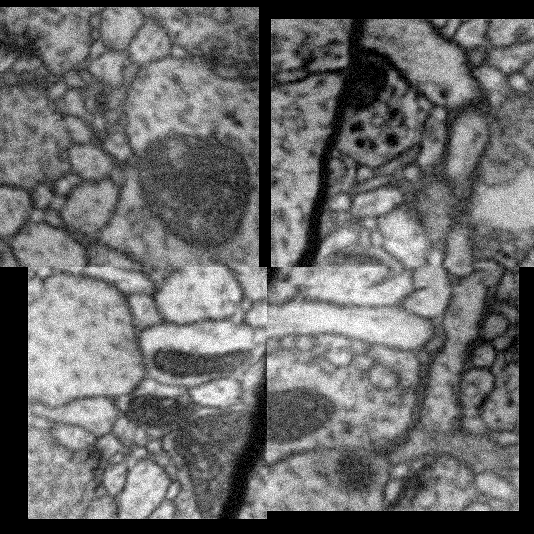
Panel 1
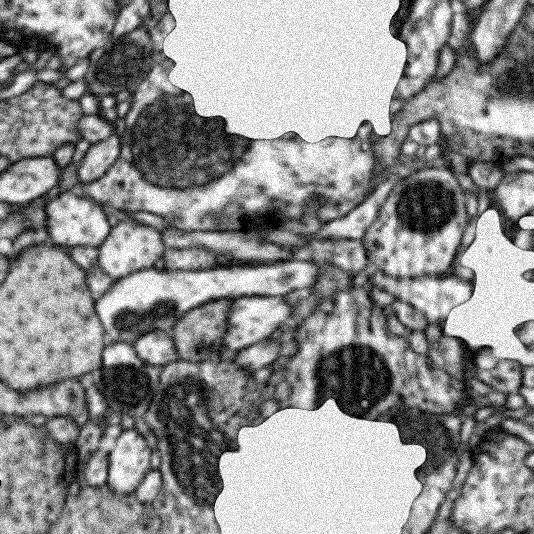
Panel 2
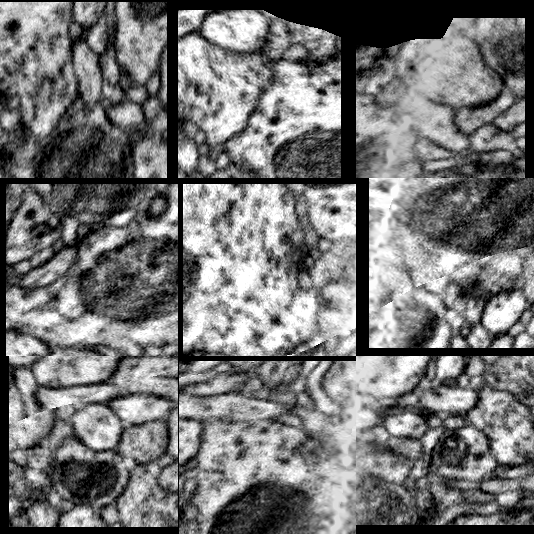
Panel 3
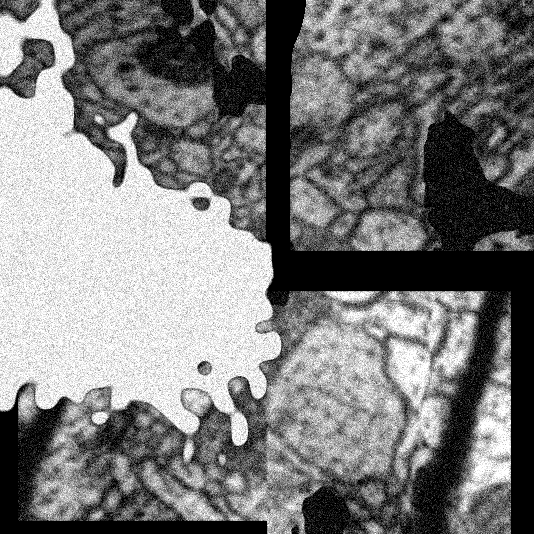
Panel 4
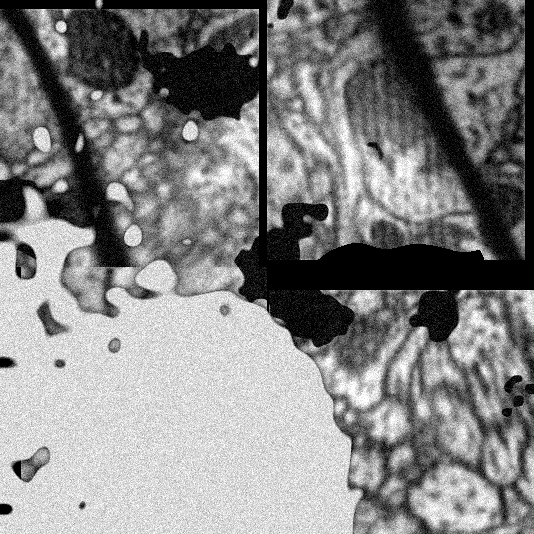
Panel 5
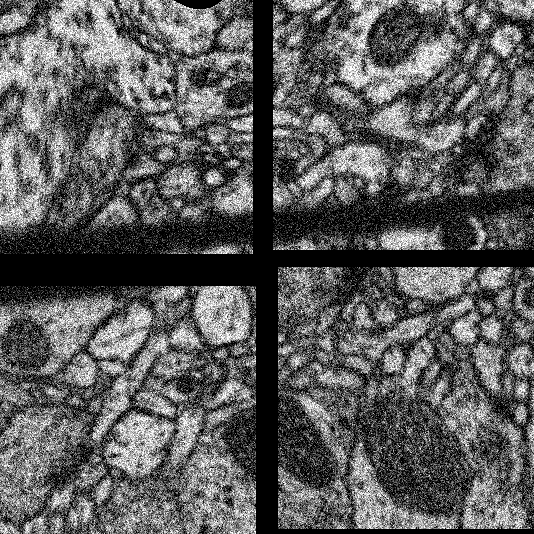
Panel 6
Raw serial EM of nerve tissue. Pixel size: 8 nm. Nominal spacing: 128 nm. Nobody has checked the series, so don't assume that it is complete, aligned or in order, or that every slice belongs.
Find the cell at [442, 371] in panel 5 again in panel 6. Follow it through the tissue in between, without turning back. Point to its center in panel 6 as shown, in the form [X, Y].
[106, 151]

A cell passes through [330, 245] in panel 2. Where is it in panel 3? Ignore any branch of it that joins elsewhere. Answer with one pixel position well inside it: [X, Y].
[326, 428]

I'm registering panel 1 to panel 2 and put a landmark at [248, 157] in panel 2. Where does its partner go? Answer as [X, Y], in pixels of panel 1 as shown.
[252, 208]

